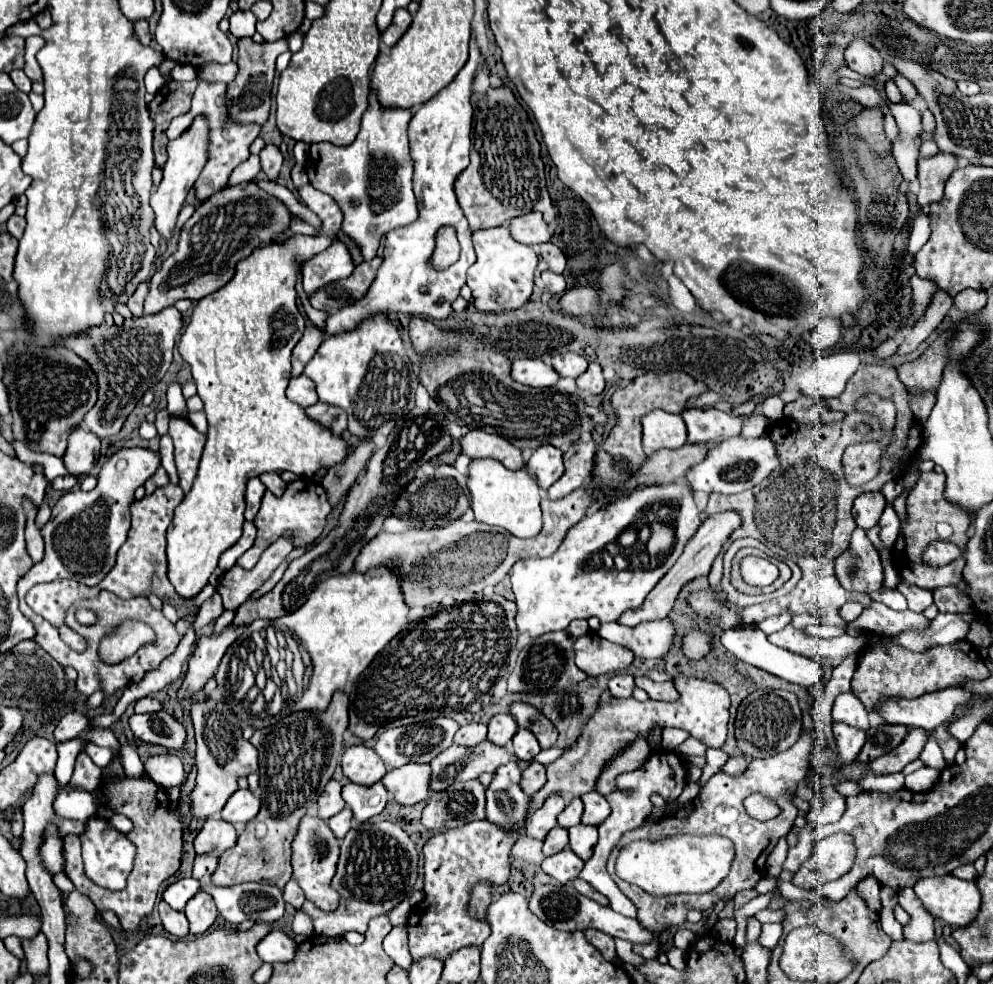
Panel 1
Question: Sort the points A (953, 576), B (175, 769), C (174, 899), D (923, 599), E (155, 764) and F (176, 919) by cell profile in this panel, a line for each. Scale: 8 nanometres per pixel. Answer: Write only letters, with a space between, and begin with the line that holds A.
A
B E
C
D
F

